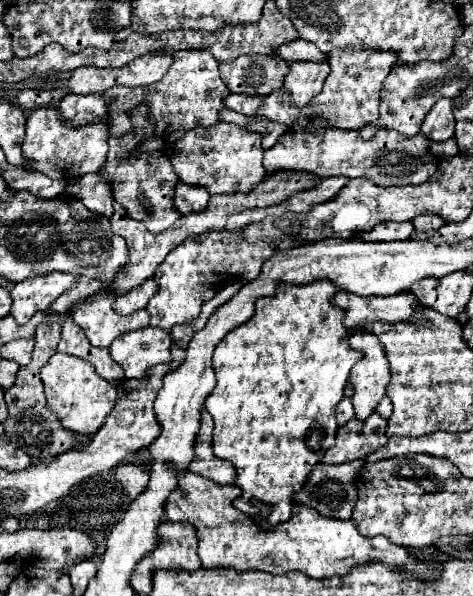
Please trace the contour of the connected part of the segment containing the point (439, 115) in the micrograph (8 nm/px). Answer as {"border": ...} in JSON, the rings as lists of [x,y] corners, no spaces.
{"border":[[[441,98],[425,116],[423,124],[421,124],[421,132],[435,140],[435,142],[443,142],[449,140],[455,132],[455,118],[453,118],[453,110],[451,110],[451,100],[449,98]]]}

